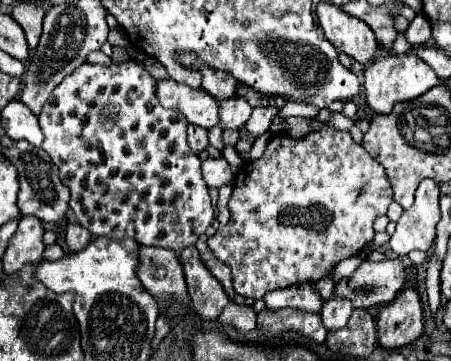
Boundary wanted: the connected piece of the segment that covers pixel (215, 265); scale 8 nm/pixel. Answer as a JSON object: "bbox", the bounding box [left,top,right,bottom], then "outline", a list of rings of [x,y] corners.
{"bbox":[195,236,235,302],"outline":[[[201,236],[195,246],[197,246],[197,250],[199,250],[199,254],[201,254],[201,260],[203,260],[203,264],[207,266],[207,270],[219,280],[219,284],[223,286],[223,290],[229,294],[229,298],[231,298],[231,302],[233,302],[233,300],[235,300],[235,290],[233,290],[233,278],[231,278],[229,266],[225,266],[221,260],[217,260],[215,254],[209,250],[209,246],[207,246],[207,236]]]}

